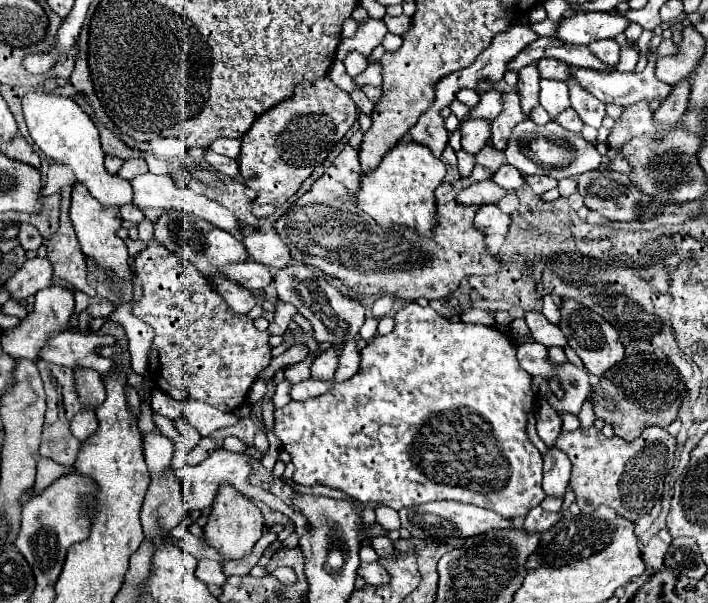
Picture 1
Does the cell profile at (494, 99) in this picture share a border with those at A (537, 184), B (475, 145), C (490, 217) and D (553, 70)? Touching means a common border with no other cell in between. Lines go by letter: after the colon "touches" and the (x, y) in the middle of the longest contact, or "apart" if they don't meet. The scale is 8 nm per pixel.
A: apart
B: touches (477, 119)
C: apart
D: apart

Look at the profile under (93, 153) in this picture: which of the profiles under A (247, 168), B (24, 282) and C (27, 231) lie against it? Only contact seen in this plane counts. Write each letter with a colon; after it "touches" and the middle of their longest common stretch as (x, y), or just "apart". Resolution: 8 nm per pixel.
A: apart
B: apart
C: apart

